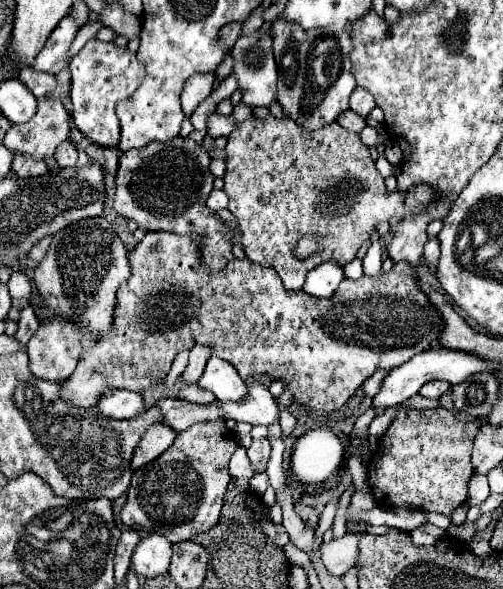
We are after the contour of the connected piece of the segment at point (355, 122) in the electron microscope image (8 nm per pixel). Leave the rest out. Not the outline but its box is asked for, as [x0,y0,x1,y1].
[337,110,367,134]

